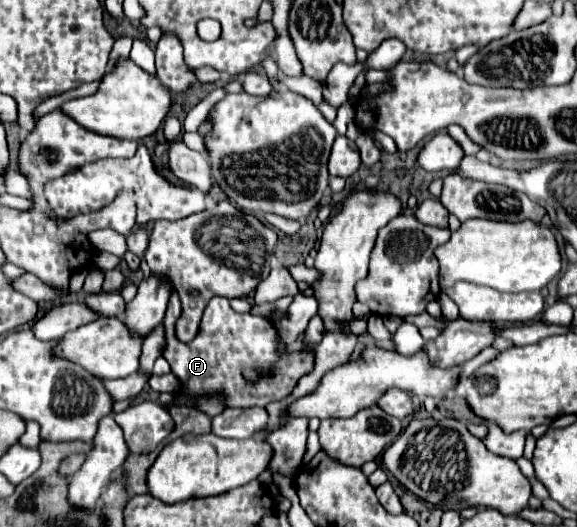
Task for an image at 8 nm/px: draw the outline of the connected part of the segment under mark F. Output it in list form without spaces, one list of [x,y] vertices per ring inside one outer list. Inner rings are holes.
[[[175,290],[172,291],[170,301],[164,316],[166,323],[166,347],[164,359],[170,363],[172,373],[180,379],[182,389],[186,393],[206,393],[206,391],[224,391],[228,407],[266,407],[270,401],[284,399],[292,393],[296,381],[310,373],[314,367],[314,355],[296,351],[292,355],[278,357],[278,347],[284,343],[278,339],[274,325],[268,319],[254,317],[250,313],[236,313],[226,297],[214,297],[208,301],[200,329],[190,343],[182,343],[176,337],[176,319],[181,315],[181,303]],[[258,367],[264,369],[266,375],[256,385],[250,385],[242,377],[242,369]]]

